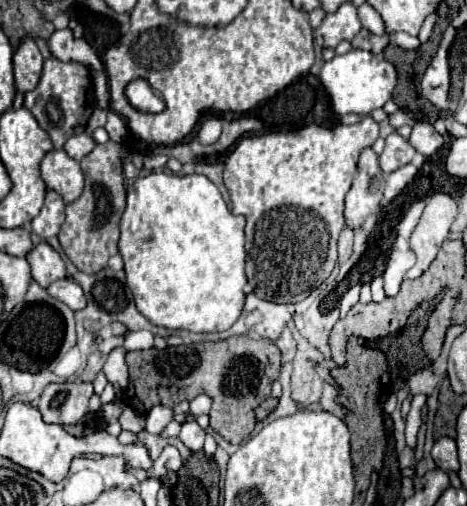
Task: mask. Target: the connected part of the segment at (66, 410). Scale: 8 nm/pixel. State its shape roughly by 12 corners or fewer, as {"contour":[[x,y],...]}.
{"contour":[[52,383],[38,411],[74,425],[88,413],[92,383]]}

